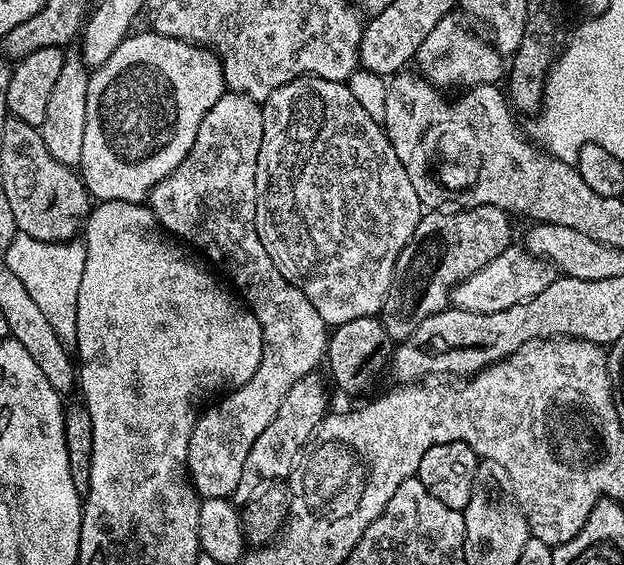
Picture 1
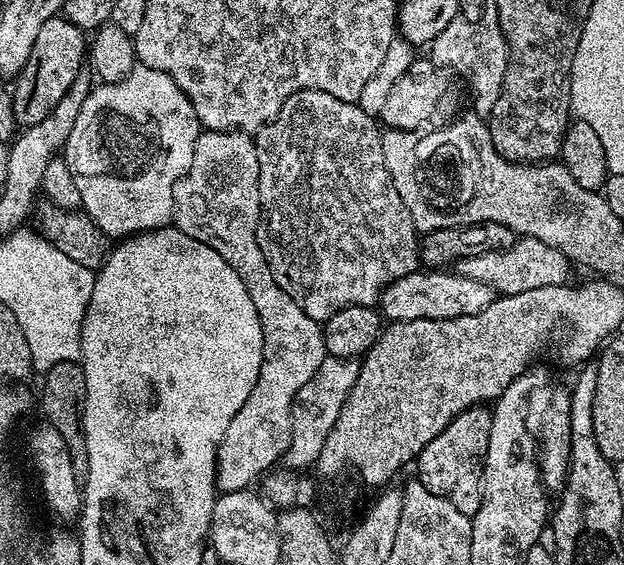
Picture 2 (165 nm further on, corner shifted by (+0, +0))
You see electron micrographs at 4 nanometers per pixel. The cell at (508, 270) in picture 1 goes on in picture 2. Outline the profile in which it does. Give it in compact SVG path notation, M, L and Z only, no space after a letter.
M454 270L420 271L410 271L384 287L384 291L380 293L378 308L385 321L462 318L466 314L478 314L486 306L490 306L494 299L492 288L486 286L486 282L474 282L474 278L459 276Z

